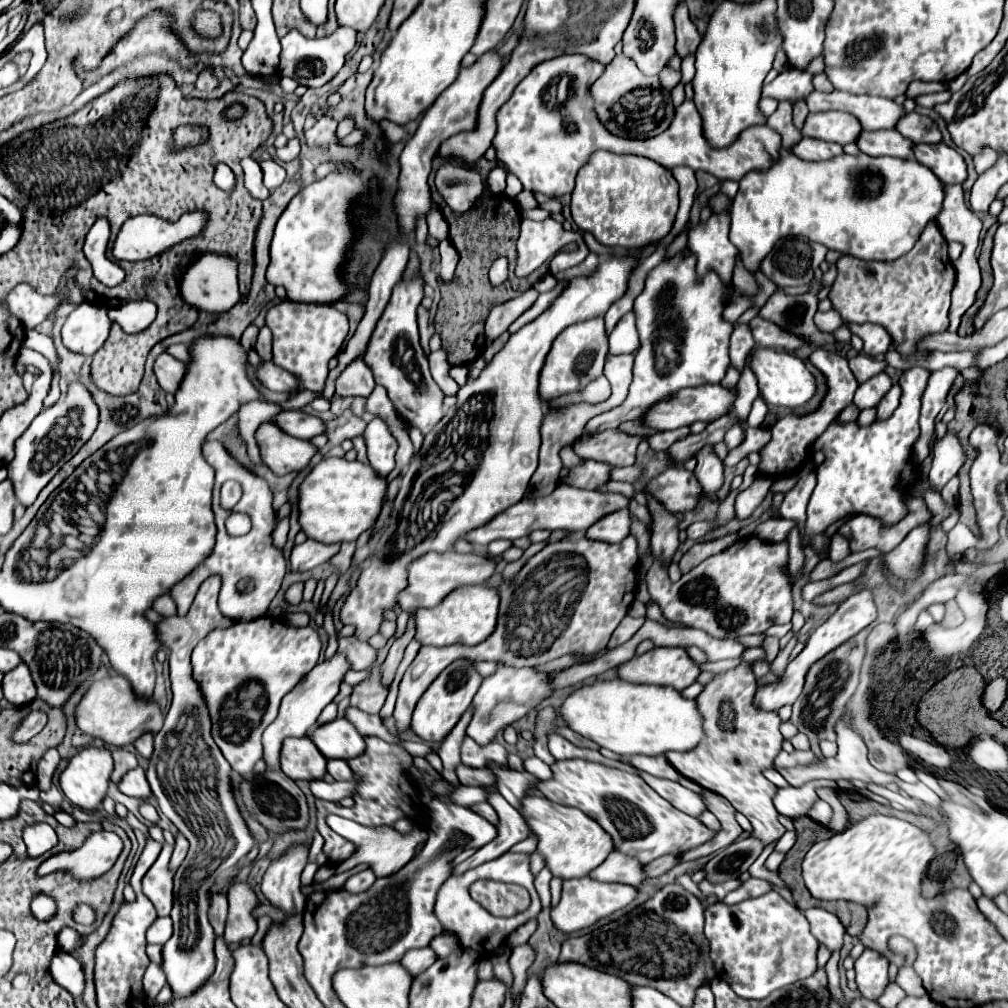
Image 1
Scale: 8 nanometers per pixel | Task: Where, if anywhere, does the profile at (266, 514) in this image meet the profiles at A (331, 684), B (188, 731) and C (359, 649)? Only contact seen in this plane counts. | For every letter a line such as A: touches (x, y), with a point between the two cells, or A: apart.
A: apart
B: touches (222, 614)
C: apart

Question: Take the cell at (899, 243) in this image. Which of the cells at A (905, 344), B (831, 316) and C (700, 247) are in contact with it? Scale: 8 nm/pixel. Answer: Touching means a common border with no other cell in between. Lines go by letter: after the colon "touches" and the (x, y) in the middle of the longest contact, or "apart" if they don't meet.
A: touches (894, 258)
B: apart
C: touches (729, 237)

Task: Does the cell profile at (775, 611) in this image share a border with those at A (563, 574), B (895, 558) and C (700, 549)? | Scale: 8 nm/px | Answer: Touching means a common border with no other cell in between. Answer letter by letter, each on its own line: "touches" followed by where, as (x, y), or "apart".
A: touches (637, 546)
B: apart
C: touches (713, 554)

